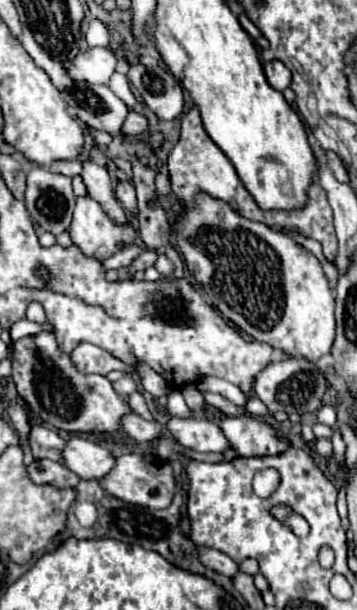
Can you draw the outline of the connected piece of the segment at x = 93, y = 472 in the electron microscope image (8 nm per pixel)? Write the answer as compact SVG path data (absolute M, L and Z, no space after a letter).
M71 437L65 447L65 465L81 479L99 481L115 467L115 455L99 443Z

